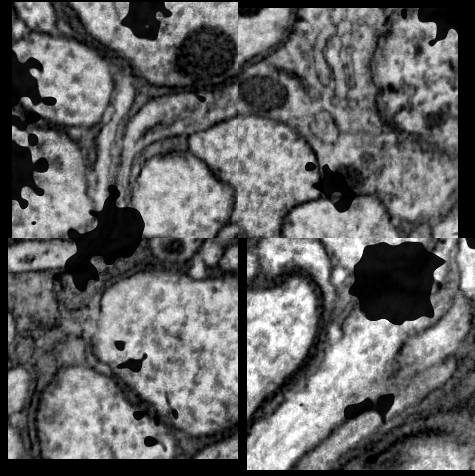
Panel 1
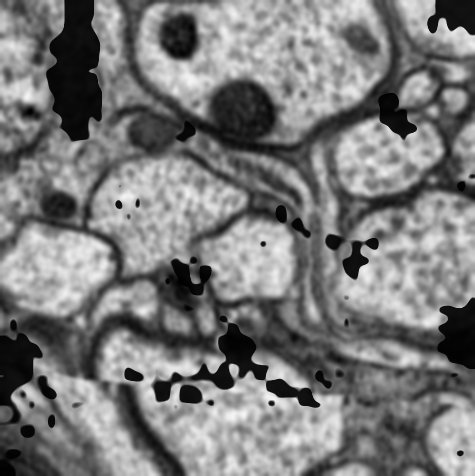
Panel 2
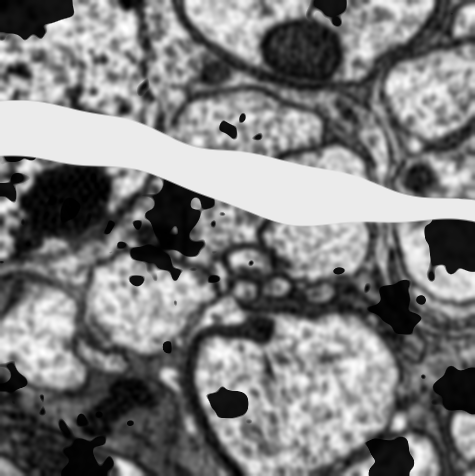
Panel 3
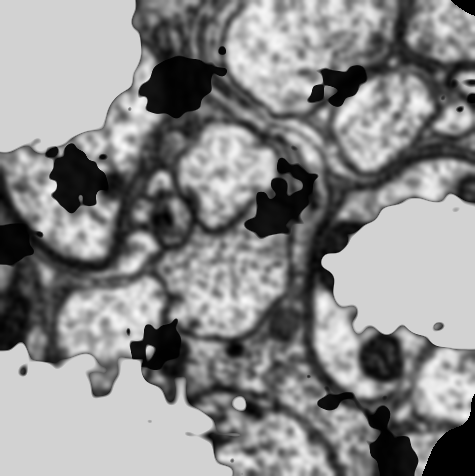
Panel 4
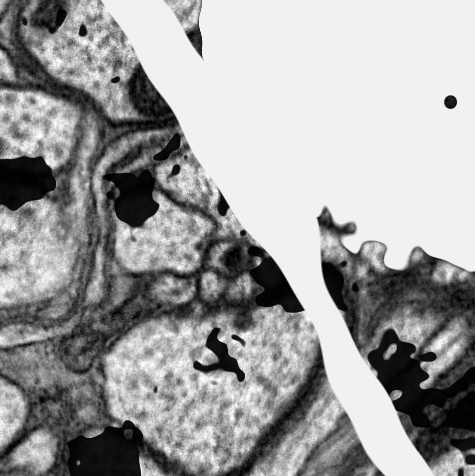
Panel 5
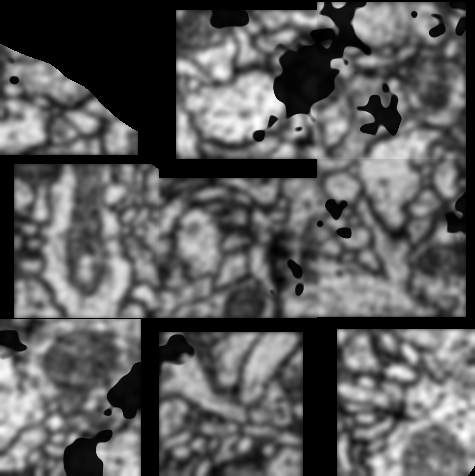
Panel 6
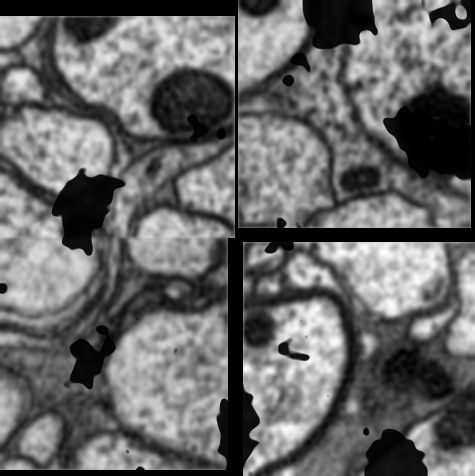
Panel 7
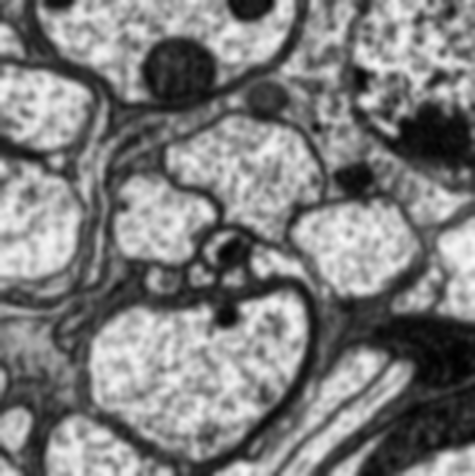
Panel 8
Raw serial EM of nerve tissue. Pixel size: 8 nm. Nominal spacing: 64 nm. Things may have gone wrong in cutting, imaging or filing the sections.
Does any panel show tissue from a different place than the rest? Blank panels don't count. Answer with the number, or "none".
6

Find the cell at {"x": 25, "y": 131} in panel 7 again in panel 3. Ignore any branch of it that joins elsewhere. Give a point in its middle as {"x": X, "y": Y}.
{"x": 442, "y": 92}

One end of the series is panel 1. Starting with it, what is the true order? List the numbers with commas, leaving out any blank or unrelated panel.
1, 2, 5, 8, 4, 3, 7

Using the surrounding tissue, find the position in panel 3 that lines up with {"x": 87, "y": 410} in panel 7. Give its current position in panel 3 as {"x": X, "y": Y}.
{"x": 418, "y": 409}

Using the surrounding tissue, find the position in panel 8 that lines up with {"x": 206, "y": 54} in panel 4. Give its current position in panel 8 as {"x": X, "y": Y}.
{"x": 69, "y": 293}

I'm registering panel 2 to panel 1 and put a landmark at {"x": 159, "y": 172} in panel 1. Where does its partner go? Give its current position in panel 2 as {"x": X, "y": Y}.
{"x": 277, "y": 233}

